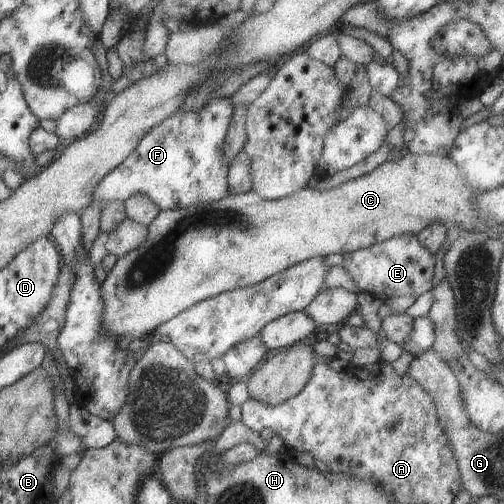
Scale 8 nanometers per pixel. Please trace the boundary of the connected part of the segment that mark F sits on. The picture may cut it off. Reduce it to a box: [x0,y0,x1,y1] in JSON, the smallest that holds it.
[91,98,232,211]

